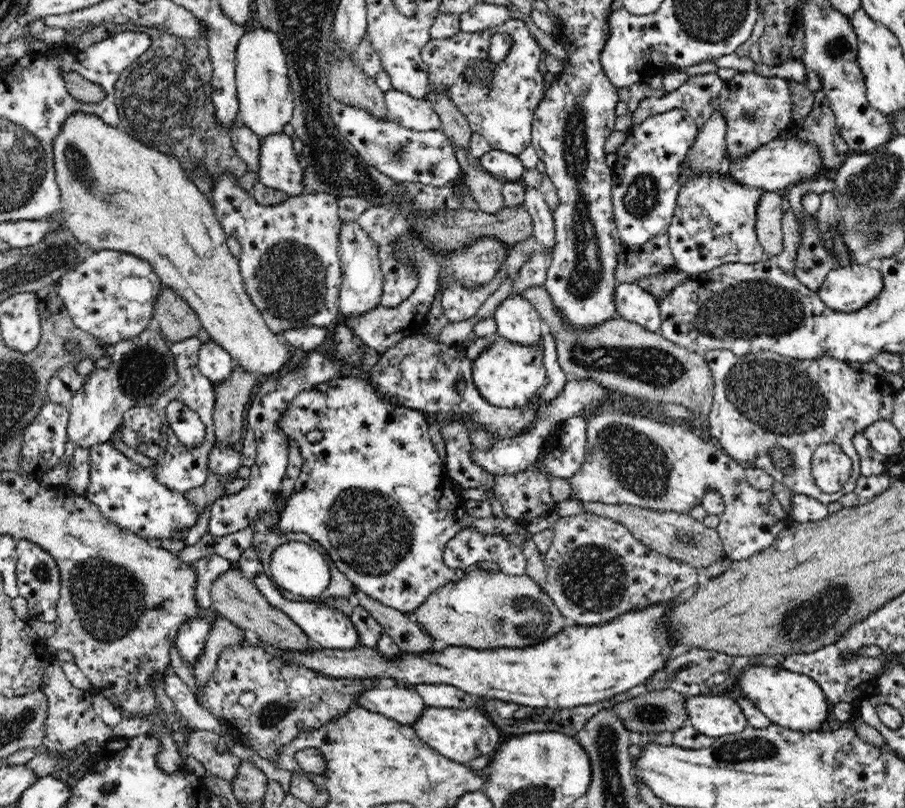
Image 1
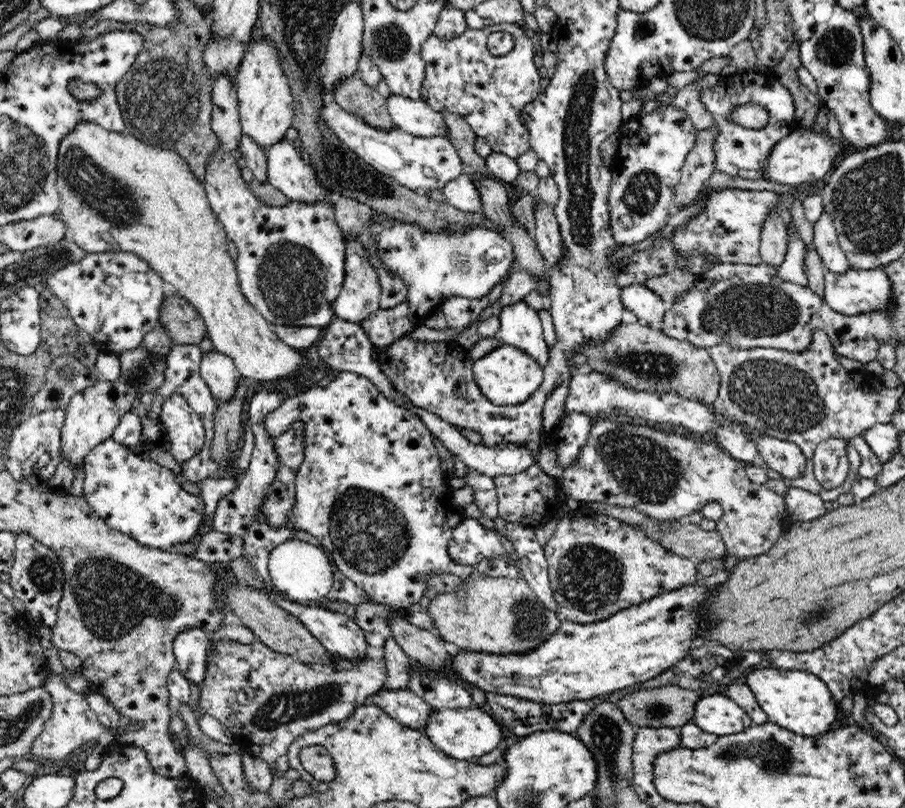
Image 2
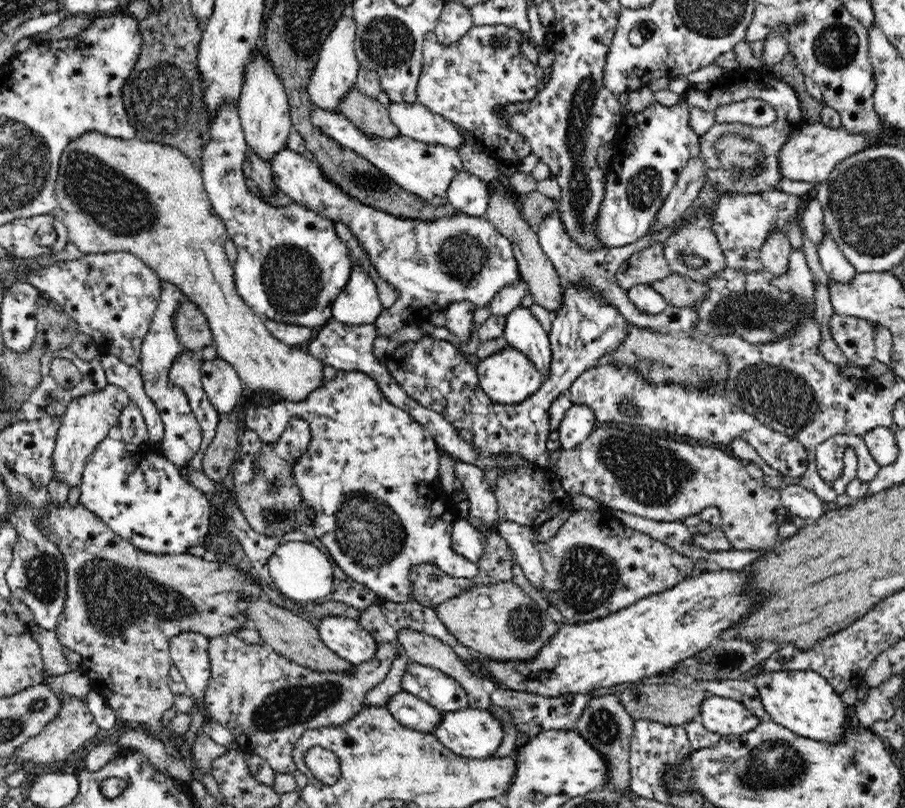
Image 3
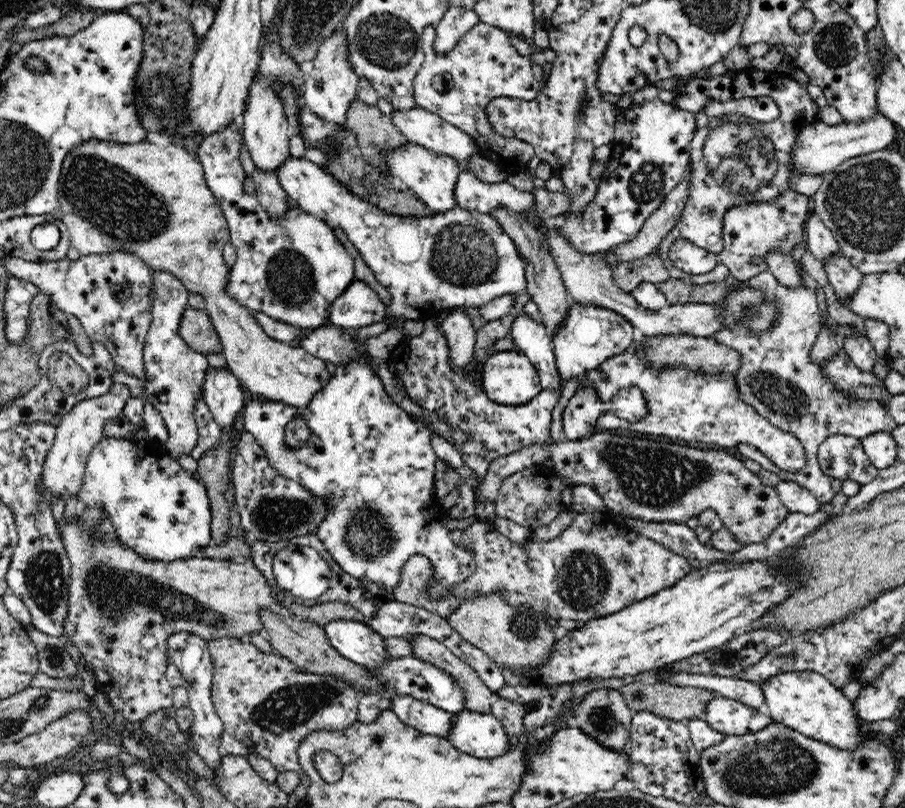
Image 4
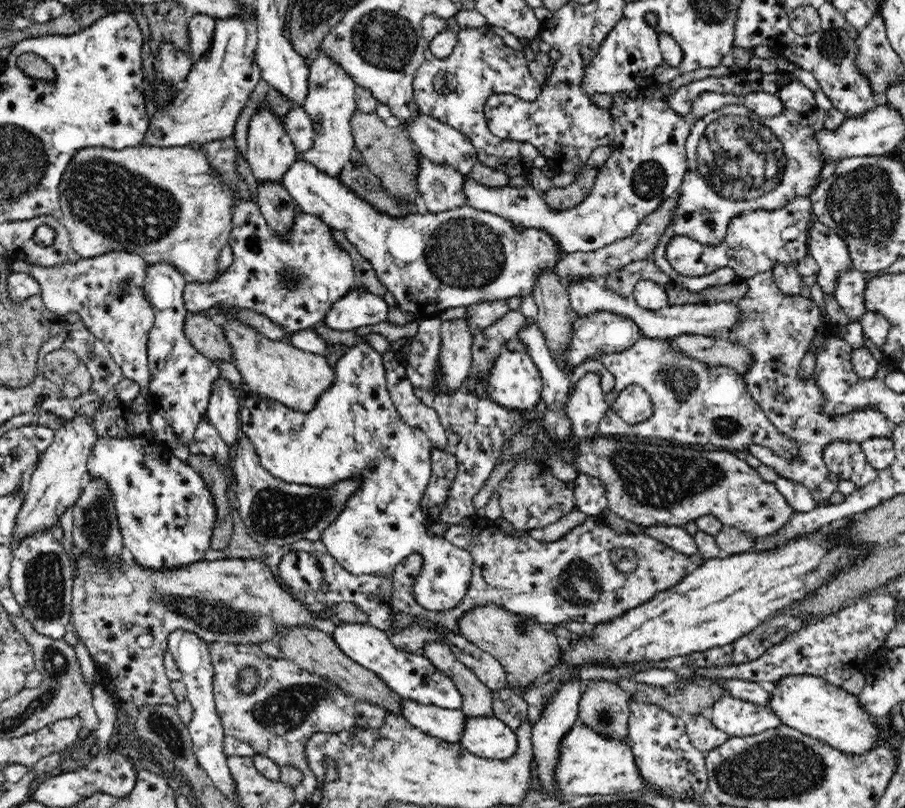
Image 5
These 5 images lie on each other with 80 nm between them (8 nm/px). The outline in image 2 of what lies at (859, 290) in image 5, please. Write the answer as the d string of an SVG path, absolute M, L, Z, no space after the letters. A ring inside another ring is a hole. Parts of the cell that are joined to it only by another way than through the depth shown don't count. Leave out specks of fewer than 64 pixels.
M823 211L821 217L813 223L813 244L824 263L824 270L844 274L851 264L840 248L834 219L828 211Z

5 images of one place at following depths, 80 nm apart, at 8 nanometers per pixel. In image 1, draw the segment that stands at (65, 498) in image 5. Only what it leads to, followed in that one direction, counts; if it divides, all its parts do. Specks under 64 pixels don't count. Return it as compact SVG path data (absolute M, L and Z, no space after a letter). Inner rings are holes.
M150 328L134 338L110 346L110 366L106 369L103 363L97 364L95 371L90 372L82 388L68 402L66 435L74 448L90 448L110 441L126 410L134 406L148 406L178 382L176 359L170 345L171 342L162 336L162 332Z

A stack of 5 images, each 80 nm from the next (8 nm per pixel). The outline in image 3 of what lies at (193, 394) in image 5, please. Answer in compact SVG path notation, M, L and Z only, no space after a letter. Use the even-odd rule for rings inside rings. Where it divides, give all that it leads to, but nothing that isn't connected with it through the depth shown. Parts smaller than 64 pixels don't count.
M161 280L161 294L158 308L154 312L150 331L146 333L141 346L140 371L144 381L146 394L152 399L160 413L165 436L161 442L162 450L168 460L178 466L186 465L189 460L199 453L202 433L200 423L191 409L187 394L169 381L169 370L175 358L184 350L178 342L174 331L173 316L181 302L190 301L187 295L171 282Z

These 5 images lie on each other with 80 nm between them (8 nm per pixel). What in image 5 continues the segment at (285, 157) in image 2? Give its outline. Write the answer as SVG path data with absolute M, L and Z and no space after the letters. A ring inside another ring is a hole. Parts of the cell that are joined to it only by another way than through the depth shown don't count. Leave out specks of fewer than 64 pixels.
M298 158L284 173L282 185L302 211L323 219L333 230L342 231L346 235L358 252L370 261L378 280L394 295L395 305L408 314L414 314L416 320L436 319L439 313L448 308L468 307L531 294L535 278L546 269L553 269L566 254L546 231L525 227L516 230L510 220L468 205L398 218L382 214L337 178L318 170L317 166L303 158Z

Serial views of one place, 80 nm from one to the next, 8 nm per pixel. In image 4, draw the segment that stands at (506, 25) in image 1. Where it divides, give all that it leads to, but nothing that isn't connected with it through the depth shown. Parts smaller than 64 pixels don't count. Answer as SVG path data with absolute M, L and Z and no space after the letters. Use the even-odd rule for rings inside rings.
M483 22L468 30L448 54L441 56L434 51L435 28L434 24L425 26L421 34L426 60L418 69L413 83L417 105L469 134L479 148L480 156L491 160L505 173L524 172L528 161L535 155L534 147L518 138L508 138L496 133L485 109L488 102L498 97L534 100L543 84L534 78L532 62L518 54L512 46L510 36L513 34L510 31Z

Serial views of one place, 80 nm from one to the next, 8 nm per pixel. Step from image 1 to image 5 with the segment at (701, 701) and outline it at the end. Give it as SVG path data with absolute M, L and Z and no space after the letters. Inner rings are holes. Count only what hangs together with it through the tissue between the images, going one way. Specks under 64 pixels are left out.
M724 694L714 702L710 720L718 730L730 737L745 737L760 734L782 725L776 712L771 707L758 706Z

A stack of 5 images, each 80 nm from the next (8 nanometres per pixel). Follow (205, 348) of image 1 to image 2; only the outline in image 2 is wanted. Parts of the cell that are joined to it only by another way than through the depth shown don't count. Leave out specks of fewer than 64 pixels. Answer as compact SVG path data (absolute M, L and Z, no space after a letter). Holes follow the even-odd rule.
M216 350L203 354L200 372L218 402L227 401L233 397L240 376L230 357Z

